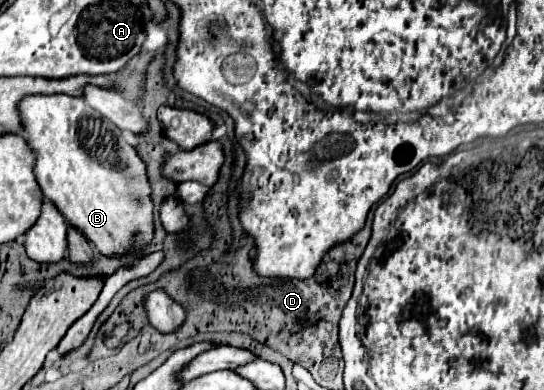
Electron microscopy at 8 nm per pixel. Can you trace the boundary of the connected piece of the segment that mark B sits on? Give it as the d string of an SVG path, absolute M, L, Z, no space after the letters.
M30 95L20 103L26 143L36 153L36 179L44 197L106 257L140 253L154 237L154 203L146 165L136 149L122 137L122 129L106 121L84 99L66 95Z

